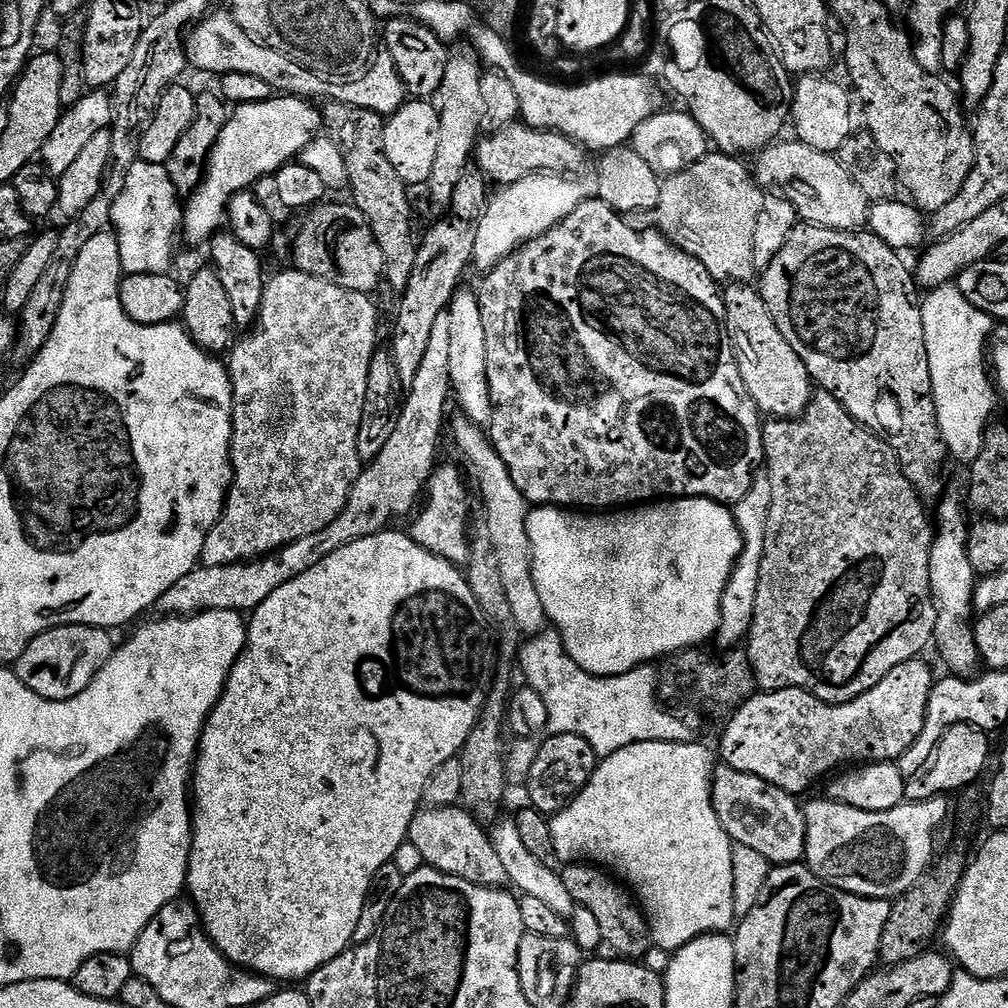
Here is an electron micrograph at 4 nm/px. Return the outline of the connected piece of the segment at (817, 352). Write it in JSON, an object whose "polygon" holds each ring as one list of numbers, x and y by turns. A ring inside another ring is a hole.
{"polygon":[[804,224,793,229,786,238,782,250,770,262,768,268,763,270,759,277,758,291,764,297,766,306,778,326,782,330,782,338,794,346,794,354,802,358,802,362,808,367,813,381,823,391,829,392,842,404,847,412,854,417,863,428,868,428,876,433,880,439,885,440,896,451,900,464,904,467,906,478,913,484,917,492,925,501,939,501,946,491,946,485,940,479,944,476,944,460,949,459,948,448,944,445,944,439,938,426,936,417,936,403,932,397,932,379,930,378,930,362,926,354,926,334,922,326,922,292,916,283,913,269,904,265,905,258,899,251,892,249,882,238,875,236,868,230,855,232,840,232,837,228,818,228,814,224]]}

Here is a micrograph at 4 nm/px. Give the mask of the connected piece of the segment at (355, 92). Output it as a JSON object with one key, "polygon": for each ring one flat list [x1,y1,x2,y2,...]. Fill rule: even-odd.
{"polygon":[[212,10,191,25,184,41,184,55,187,63,192,63,200,72,213,72,213,77,216,78,231,72,251,74,254,78,262,78,262,82,266,82,266,86,270,86,273,93,296,96,299,100,317,102,316,100,323,101,327,98,337,104,376,112,385,118,393,116,406,103,404,83,400,81,398,70,387,51,380,50,373,58,372,65,361,76,344,80,341,84,331,84,328,81,331,79,325,78,321,73,311,72,309,68,302,67,286,54,274,50,246,30,242,30,242,26,238,26,238,22,228,10]]}

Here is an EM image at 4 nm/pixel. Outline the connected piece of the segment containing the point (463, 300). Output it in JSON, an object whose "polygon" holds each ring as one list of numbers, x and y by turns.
{"polygon":[[461,287,454,293,447,306,449,321,450,385,463,410,461,412,472,423,481,426,492,421,489,379,486,378,486,334,483,329,479,297,475,291]]}

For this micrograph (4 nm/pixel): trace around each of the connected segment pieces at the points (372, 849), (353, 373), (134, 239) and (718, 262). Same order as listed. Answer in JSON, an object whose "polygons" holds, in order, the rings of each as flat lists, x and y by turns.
{"polygons":[[[392,531,375,532,372,536,362,538,358,542,350,542,346,546,334,550,334,554,322,558,322,562,318,562,318,566,310,566,310,570,306,570,302,574,298,574,298,578,286,582,286,586,278,586,278,590,274,590,274,594,270,594,270,598,266,598,266,602,262,602,252,609,250,619,247,621,248,641,240,652,238,662,230,670,228,680,224,684,224,692,220,695,220,701,212,707,212,713,208,716,208,721,204,723,204,733,200,735,200,746,196,749,196,762,192,769,192,783,190,785,192,849,188,859,186,892,192,903,196,905,196,911,200,913,200,922,204,931,208,933,214,946,223,952,224,957,237,968,246,968,249,972,254,972,257,976,266,976,273,982,279,982,279,980,307,981,308,977,313,976,322,966,326,966,334,958,338,958,353,947,354,932,361,917,363,902,366,901,371,879,374,878,374,874,377,873,380,866,394,860,396,852,406,843,408,827,421,807,426,782,430,782,430,774,434,774,434,770,438,770,438,766,442,766,442,762,455,760,459,757,460,751,464,749,466,738,470,738,470,730,478,722,480,712,484,708,488,689,492,687,492,674,498,648,494,643,494,633,488,619,482,614,482,606,478,606,478,598,474,598,474,593,470,591,467,575,457,565,442,559,438,554,434,554,422,546,418,546,418,542,414,542,407,531]],[[295,270,280,272,273,280,271,277,265,283,260,316,256,319,254,330,241,335,233,343,227,357,229,360,226,360,228,376,232,380,232,487,228,489,228,499,224,502,218,522,210,530,202,546,200,559,205,565,239,564,245,560,255,560,279,552,290,542,298,542,298,538,310,538,310,534,326,530,326,526,330,526,330,522,334,522,334,518,342,514,350,490,362,471,358,456,358,428,370,362,378,351,376,343,380,340,380,316,376,313,376,304,372,299,367,292,346,290,322,278,314,278,310,274]],[[138,158,123,173,122,189,108,208,109,221,119,246,121,271,130,273,162,273,171,271,174,240,183,221,179,193,168,176,164,164]],[[719,150,709,151,698,162,688,165,660,185,660,197,654,209,655,227,663,232,667,240,681,248,686,254,698,258,702,266,717,282,748,282,757,275,754,262,754,230,757,229,758,214,763,209,765,193,754,179,753,173,739,164,737,157]]]}

